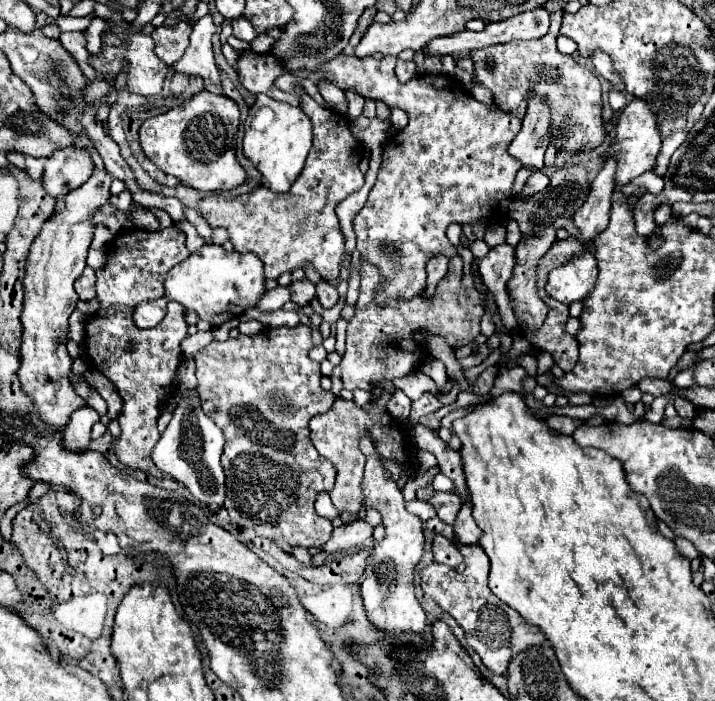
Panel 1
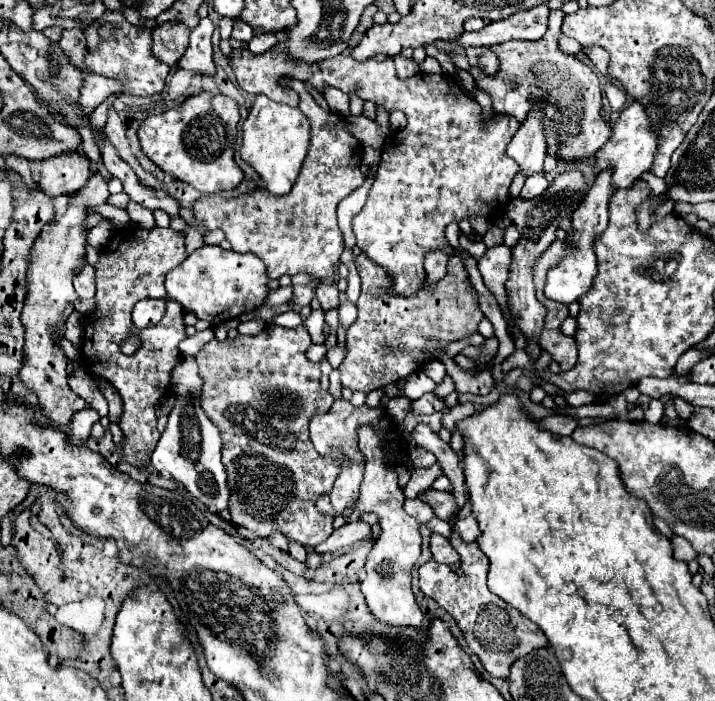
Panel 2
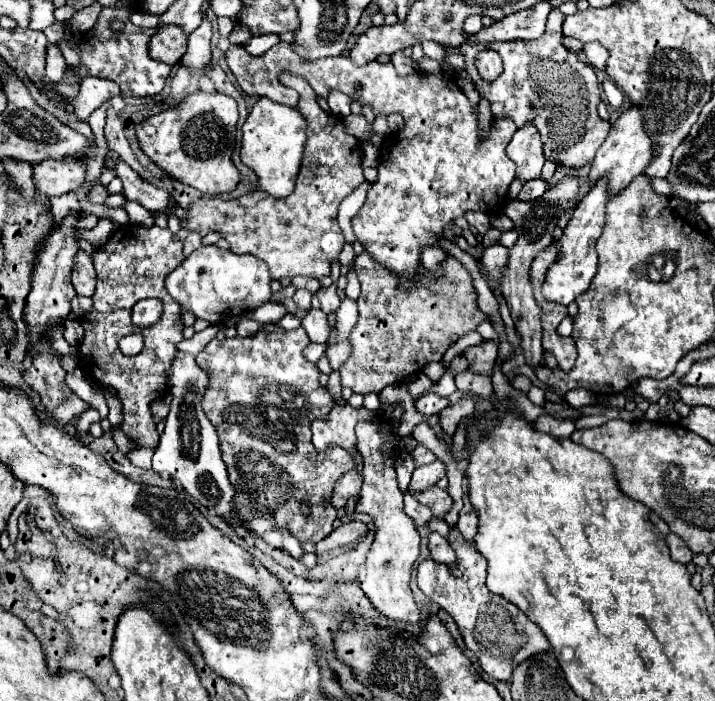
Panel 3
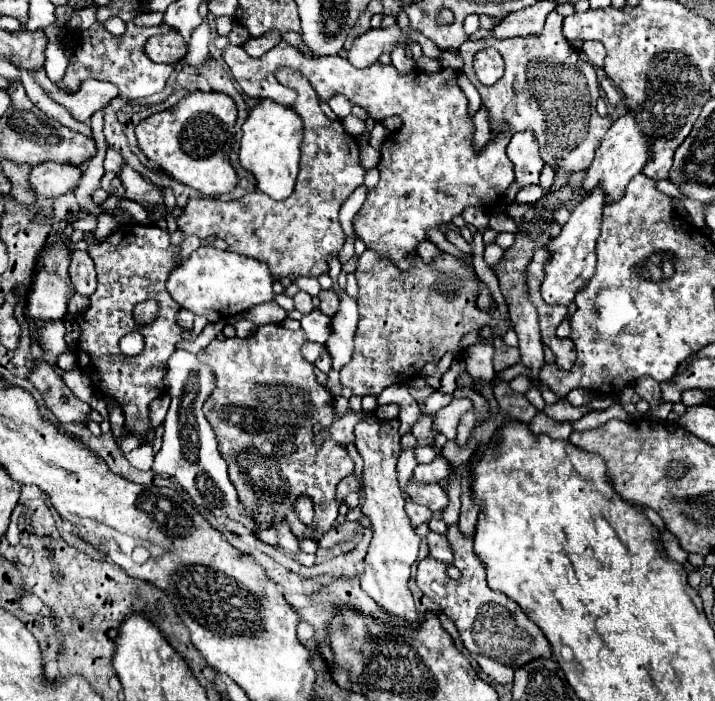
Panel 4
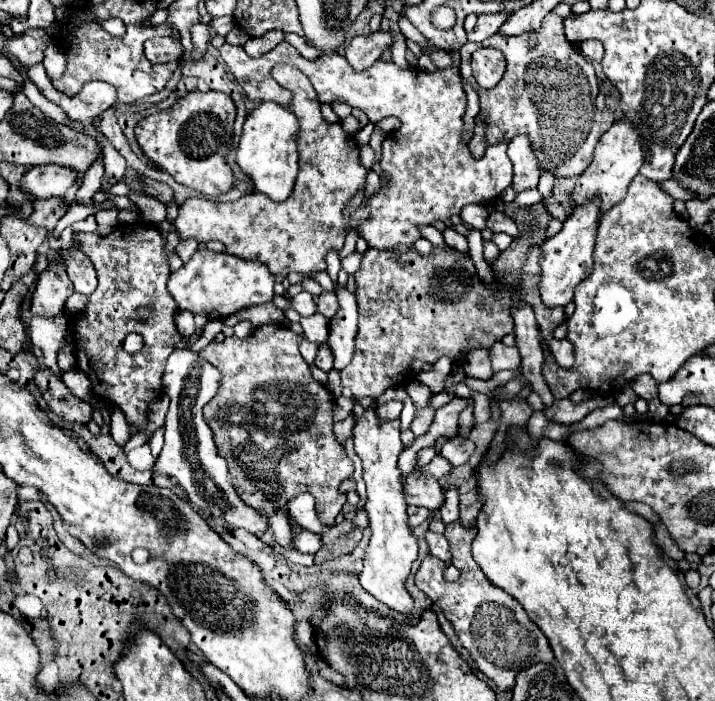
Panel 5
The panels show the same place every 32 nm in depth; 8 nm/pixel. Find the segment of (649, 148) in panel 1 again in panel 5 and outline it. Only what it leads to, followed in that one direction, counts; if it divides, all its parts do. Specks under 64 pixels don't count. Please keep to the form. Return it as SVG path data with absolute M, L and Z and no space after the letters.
M616 120L616 124L596 144L594 160L582 172L578 184L574 186L574 190L570 194L570 204L576 208L580 204L586 204L588 200L598 198L600 200L600 218L602 218L602 214L608 208L612 208L620 200L624 200L624 192L628 192L628 184L638 174L642 164L644 164L644 152L640 150L640 140L638 140L636 130L632 130L632 124L628 120Z

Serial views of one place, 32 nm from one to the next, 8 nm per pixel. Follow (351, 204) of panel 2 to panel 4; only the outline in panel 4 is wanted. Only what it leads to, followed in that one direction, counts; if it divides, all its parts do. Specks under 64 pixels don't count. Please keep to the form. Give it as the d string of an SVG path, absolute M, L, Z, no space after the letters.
M360 186L360 188L344 202L344 206L342 206L342 210L340 210L340 224L342 224L346 236L354 236L352 220L354 220L354 216L360 212L364 200L366 200L366 186Z

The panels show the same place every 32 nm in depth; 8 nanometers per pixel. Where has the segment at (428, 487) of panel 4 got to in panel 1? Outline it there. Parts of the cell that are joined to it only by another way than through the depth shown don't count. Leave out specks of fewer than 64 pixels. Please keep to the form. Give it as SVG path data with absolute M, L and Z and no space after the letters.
M436 492L428 502L436 508L436 514L438 514L440 520L444 520L448 524L454 524L456 514L460 512L460 498L456 494L452 494L452 492Z

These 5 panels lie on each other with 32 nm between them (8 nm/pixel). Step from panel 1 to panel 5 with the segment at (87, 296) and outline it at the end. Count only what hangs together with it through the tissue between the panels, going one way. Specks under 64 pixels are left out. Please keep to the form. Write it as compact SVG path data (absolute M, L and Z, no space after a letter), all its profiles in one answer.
M78 248L62 250L62 258L66 262L66 272L76 292L90 296L96 290L96 272L94 272L92 262Z

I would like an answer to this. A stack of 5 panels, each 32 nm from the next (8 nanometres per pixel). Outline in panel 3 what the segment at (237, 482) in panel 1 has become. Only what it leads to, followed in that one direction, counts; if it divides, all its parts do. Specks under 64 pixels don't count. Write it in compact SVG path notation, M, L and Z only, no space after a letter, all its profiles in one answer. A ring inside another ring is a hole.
M266 324L254 336L236 336L222 342L214 338L196 356L196 360L210 374L210 388L204 394L202 410L220 436L220 452L228 466L230 482L236 488L236 506L240 516L256 536L262 536L268 530L288 528L300 542L316 544L332 532L332 522L336 520L336 508L330 504L334 484L344 476L344 472L354 468L354 460L346 450L316 452L312 444L310 424L316 416L328 416L334 398L320 386L318 366L308 362L302 354L308 344L310 340L302 326L298 330L284 330L278 324ZM300 502L310 504L312 514L308 518L302 516Z

